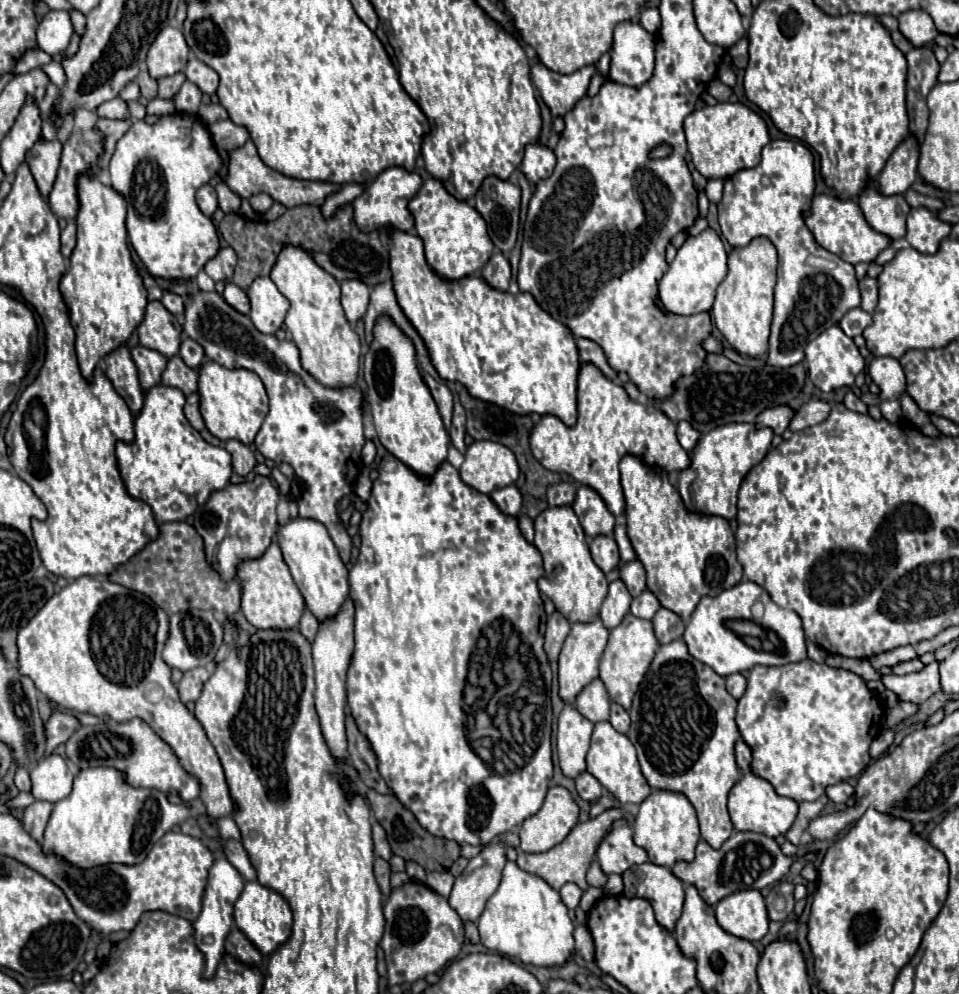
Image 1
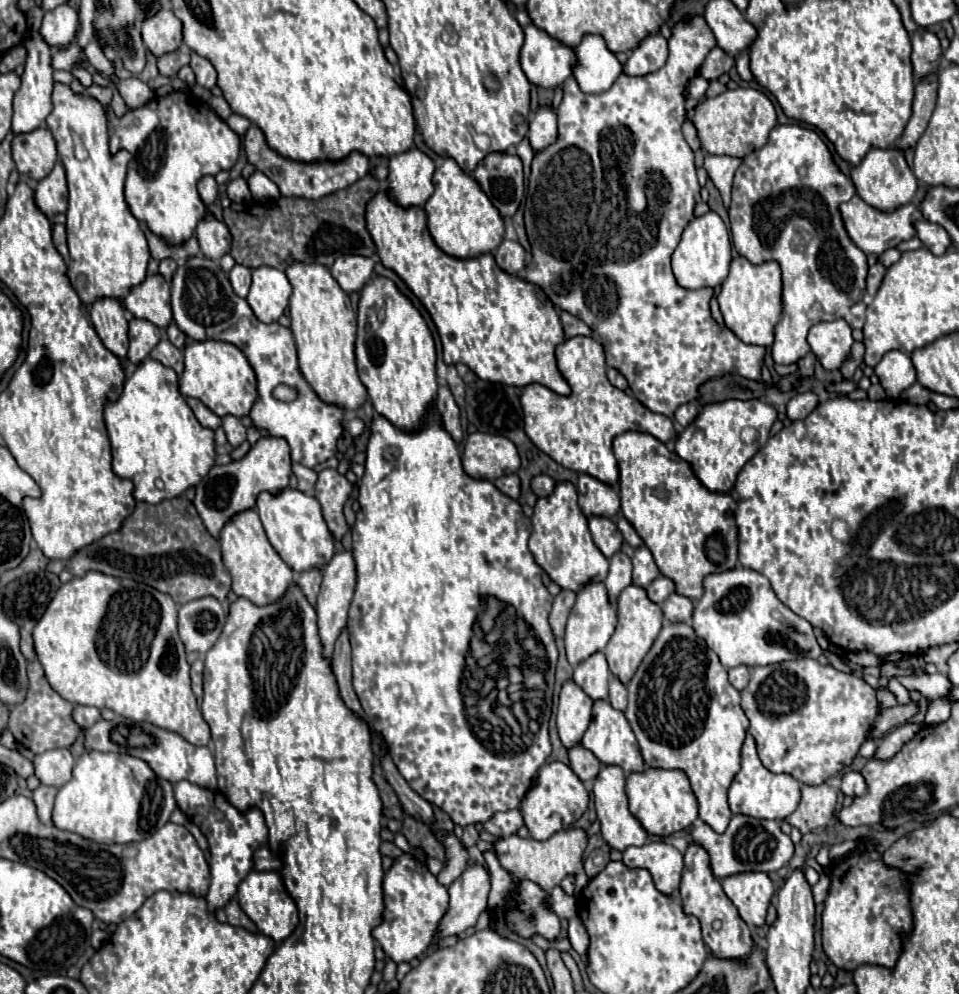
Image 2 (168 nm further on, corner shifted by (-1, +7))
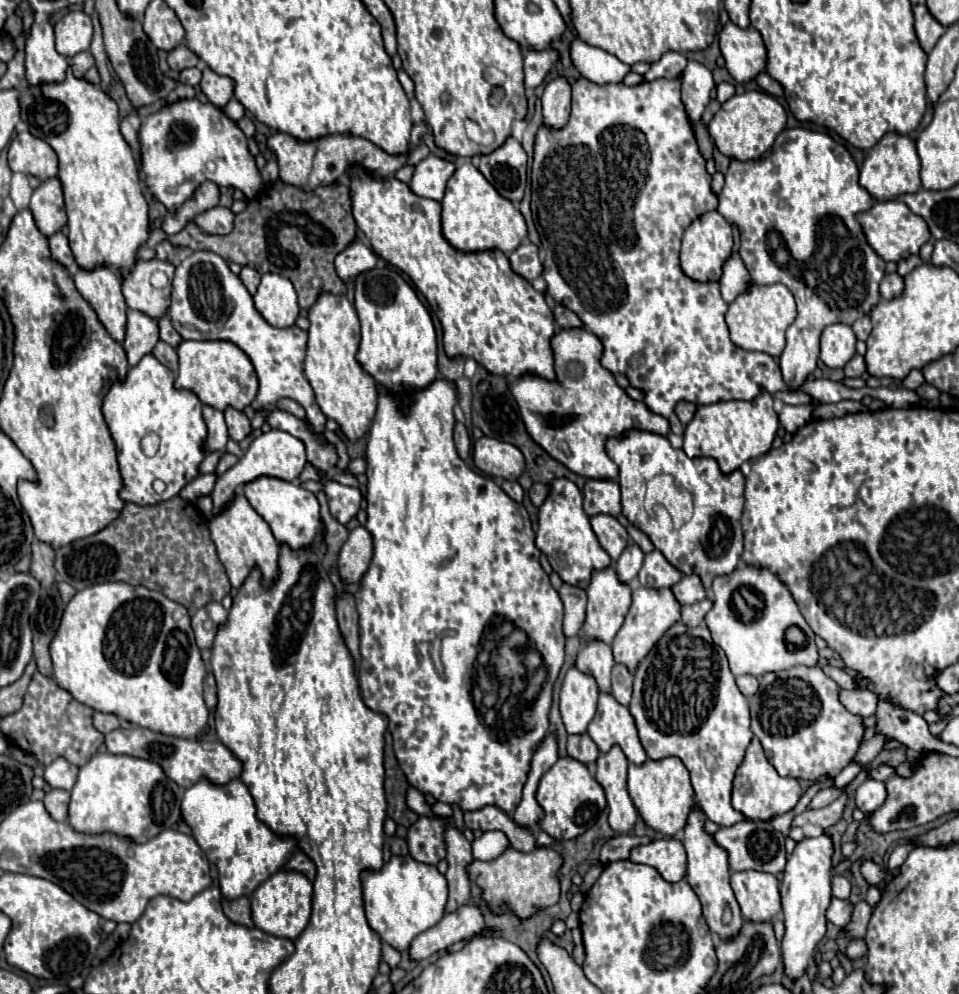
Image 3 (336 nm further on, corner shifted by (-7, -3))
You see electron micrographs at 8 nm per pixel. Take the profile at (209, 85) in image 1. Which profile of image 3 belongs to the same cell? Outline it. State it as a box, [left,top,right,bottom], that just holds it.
[201,67,233,107]

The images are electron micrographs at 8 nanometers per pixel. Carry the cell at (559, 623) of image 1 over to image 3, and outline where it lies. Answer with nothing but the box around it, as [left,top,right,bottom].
[559,585,587,637]

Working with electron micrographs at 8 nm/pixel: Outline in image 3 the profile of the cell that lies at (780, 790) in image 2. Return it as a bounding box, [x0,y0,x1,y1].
[733,739,803,821]

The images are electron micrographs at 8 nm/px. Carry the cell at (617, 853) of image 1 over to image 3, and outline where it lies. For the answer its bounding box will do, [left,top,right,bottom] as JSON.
[595,747,639,833]

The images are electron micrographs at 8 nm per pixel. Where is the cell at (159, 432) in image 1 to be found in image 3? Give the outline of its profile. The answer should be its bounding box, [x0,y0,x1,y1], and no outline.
[103,355,207,505]

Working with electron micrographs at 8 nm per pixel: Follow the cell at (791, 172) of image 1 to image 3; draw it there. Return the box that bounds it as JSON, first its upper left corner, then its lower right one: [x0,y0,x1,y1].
[717,129,885,389]

